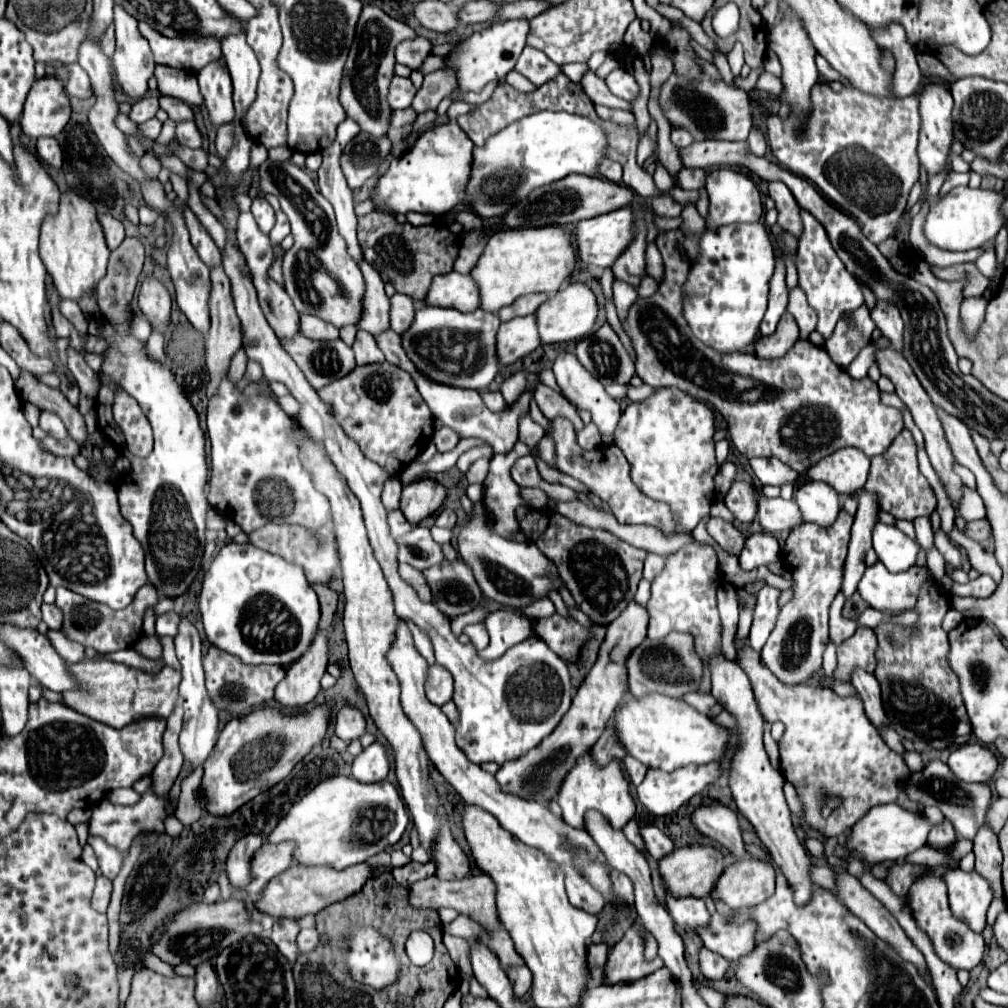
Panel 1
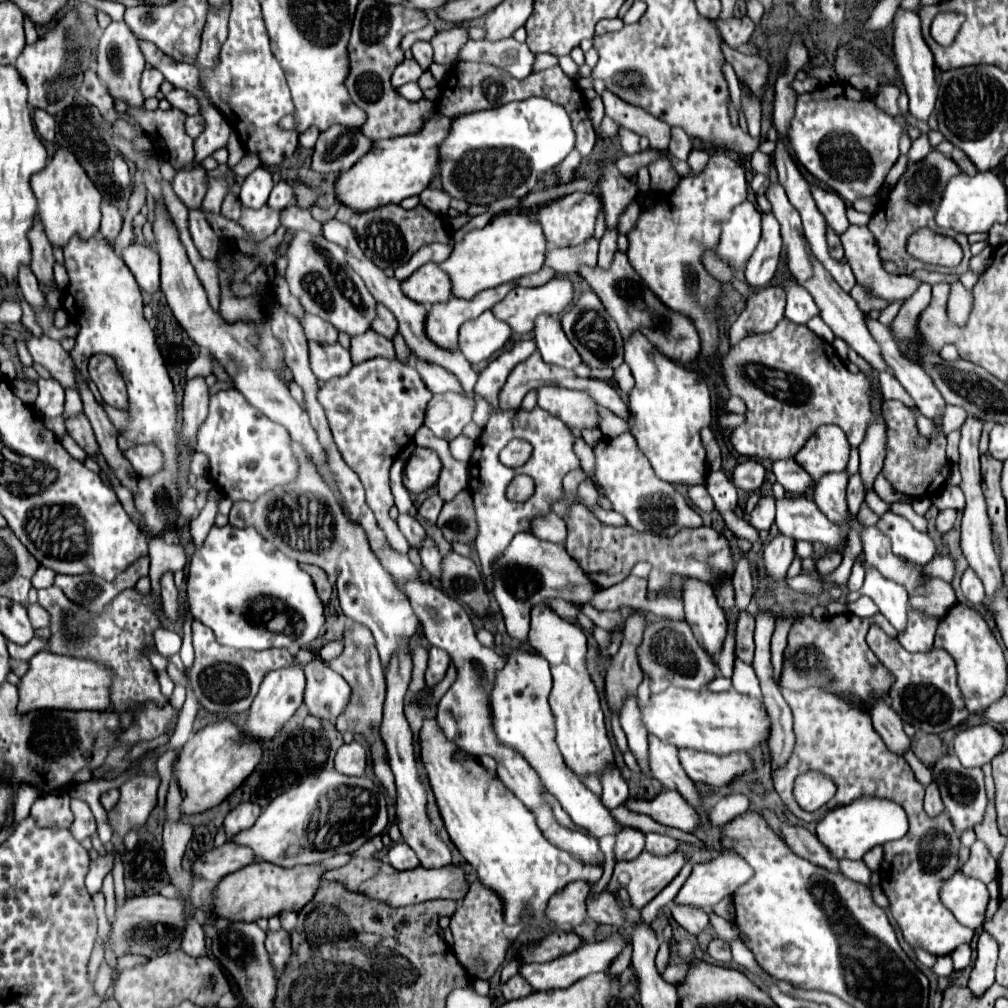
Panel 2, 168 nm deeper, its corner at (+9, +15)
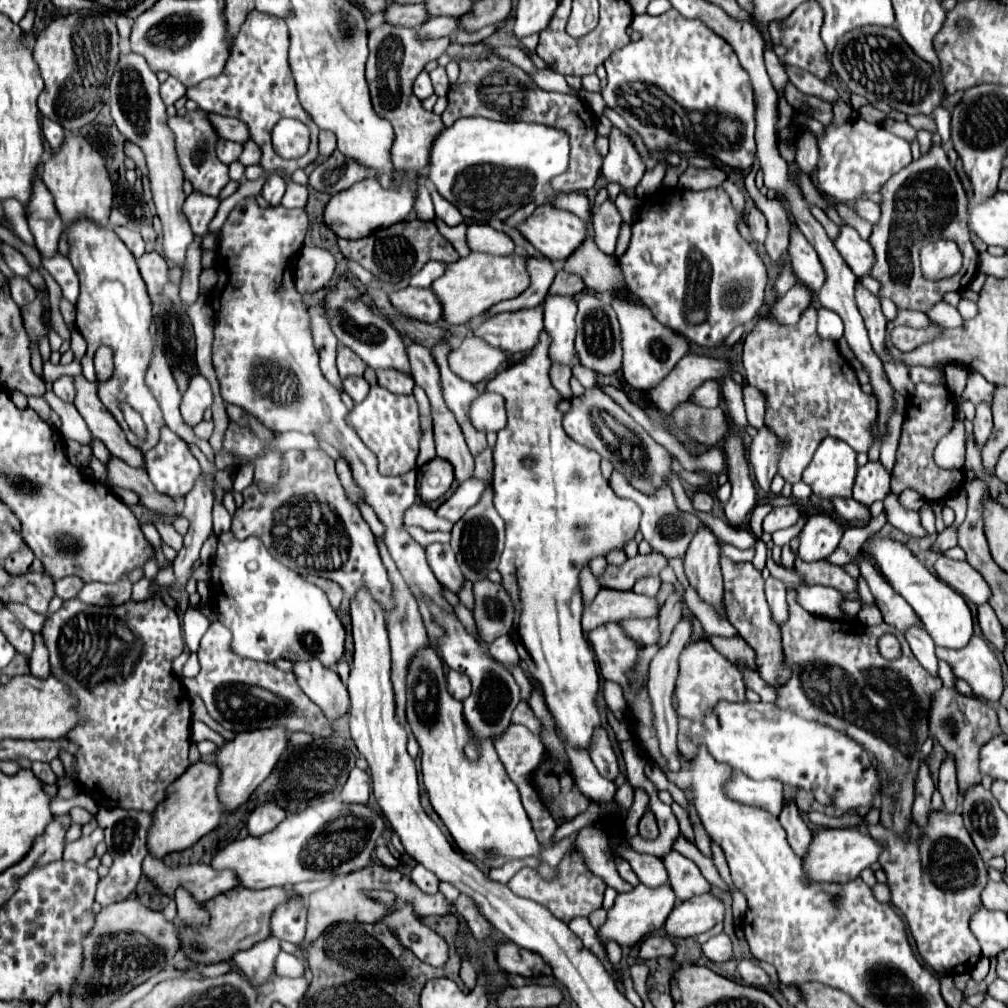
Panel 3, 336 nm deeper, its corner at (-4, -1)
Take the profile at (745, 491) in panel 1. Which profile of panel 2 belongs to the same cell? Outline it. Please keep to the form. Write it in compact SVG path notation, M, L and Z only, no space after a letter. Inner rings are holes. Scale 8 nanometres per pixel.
M748 460L748 462L740 462L734 466L730 480L736 488L744 490L744 492L756 492L760 490L762 482L764 482L764 466L756 460Z

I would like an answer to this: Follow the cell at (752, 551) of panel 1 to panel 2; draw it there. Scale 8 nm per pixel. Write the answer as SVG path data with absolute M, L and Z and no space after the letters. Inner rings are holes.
M764 496L750 512L750 526L754 526L760 532L760 530L770 530L772 524L774 524L774 498Z

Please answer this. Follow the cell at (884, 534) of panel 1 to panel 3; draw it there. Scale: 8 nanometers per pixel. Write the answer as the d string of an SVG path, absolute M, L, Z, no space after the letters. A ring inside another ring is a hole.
M941 554L939 560L933 564L933 570L939 580L943 580L947 586L955 588L959 594L963 594L975 606L989 602L989 584L969 562L951 560Z

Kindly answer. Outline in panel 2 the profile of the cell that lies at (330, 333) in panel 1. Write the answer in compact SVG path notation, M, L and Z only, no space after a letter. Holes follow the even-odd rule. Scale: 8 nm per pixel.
M306 314L302 318L302 328L304 328L304 334L308 336L308 340L328 342L328 344L332 344L332 342L338 340L336 328L332 328L332 324L328 324L326 320L320 320L320 316Z

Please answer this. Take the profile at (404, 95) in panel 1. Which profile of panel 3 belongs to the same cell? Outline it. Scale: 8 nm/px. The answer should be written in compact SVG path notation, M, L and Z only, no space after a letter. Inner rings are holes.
M425 70L417 76L417 80L413 84L413 94L417 94L419 100L425 100L425 98L429 98L433 94L433 86L431 86L429 74Z

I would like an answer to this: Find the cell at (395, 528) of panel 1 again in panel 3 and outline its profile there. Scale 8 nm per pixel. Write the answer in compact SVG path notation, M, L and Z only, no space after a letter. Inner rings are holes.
M429 544L427 548L427 562L437 576L437 580L451 592L459 594L461 584L465 582L461 570L457 568L457 560L449 544Z

